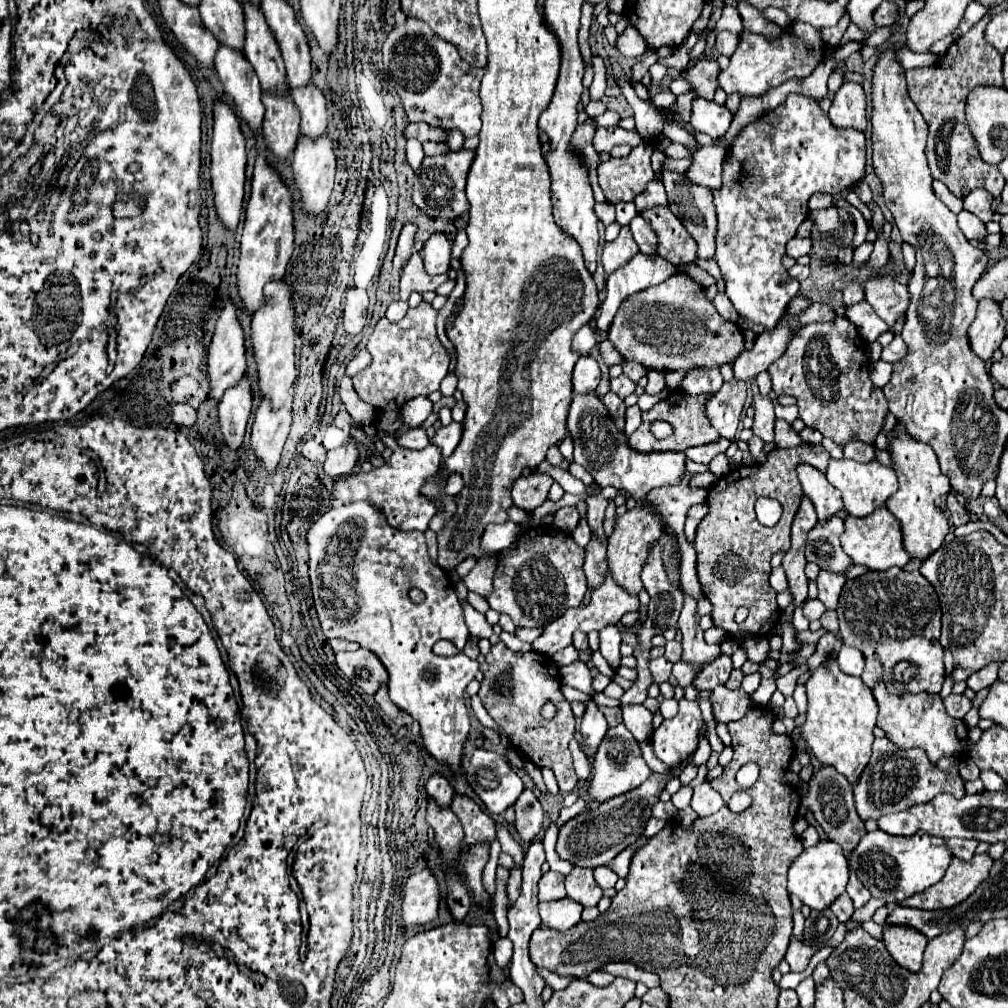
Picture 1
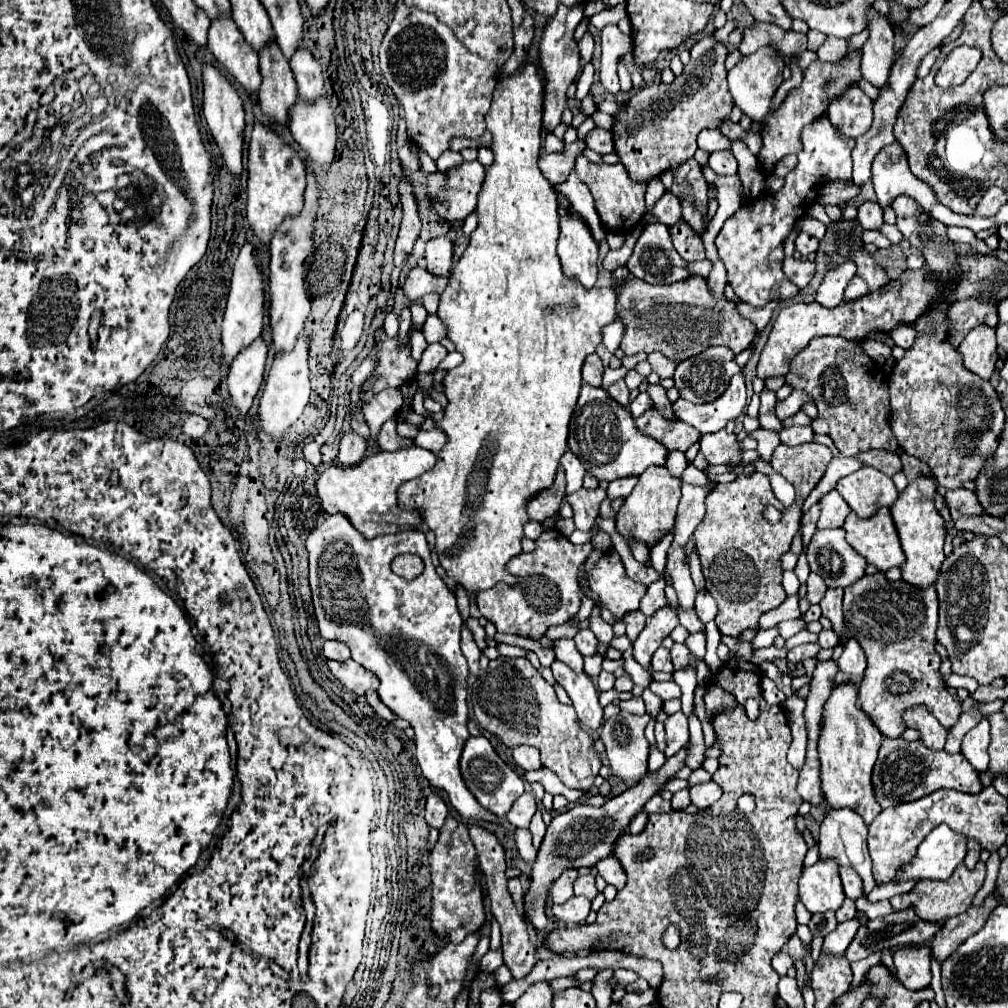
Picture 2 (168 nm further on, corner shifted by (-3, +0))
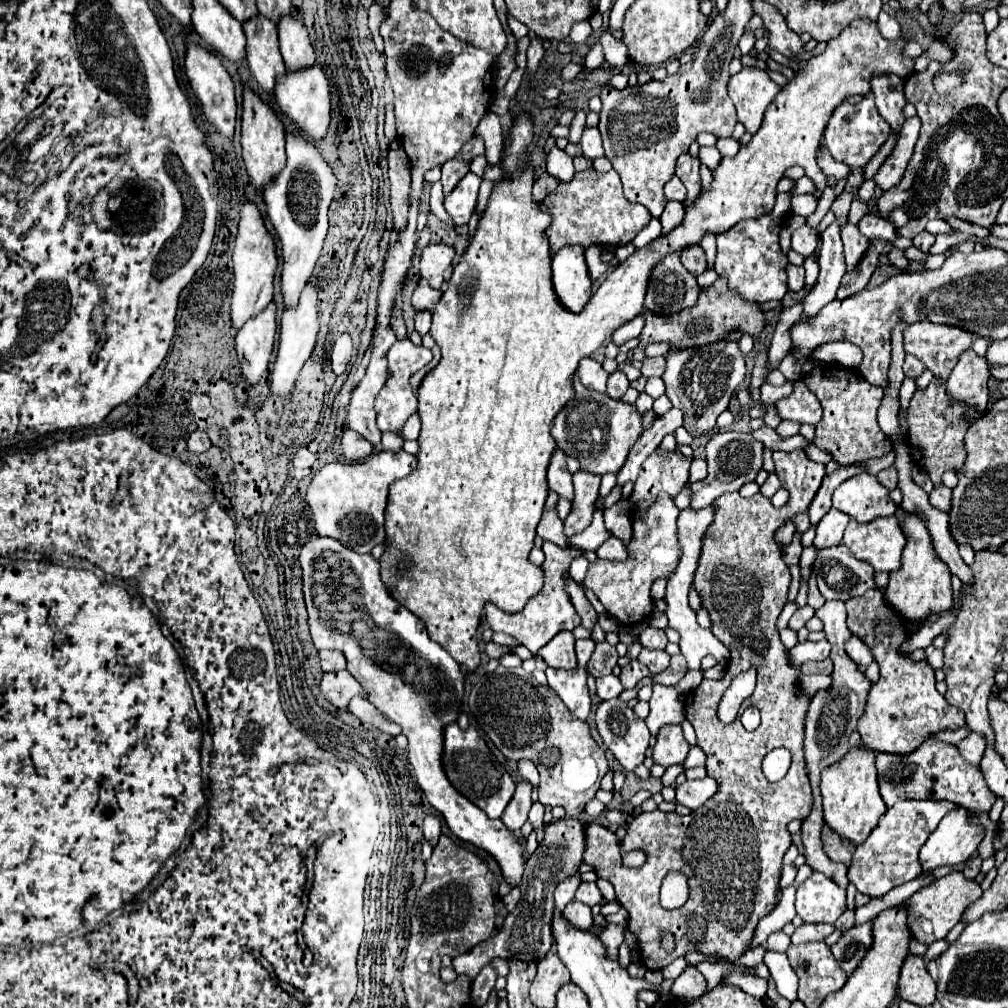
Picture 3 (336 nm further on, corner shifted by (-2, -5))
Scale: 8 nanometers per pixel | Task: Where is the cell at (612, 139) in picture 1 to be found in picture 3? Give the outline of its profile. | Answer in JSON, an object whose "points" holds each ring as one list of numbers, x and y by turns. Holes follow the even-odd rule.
{"points":[[586,127,582,133,582,141,580,141,582,153,590,159,598,159,604,157,604,149,602,149,602,137,600,131,596,127]]}

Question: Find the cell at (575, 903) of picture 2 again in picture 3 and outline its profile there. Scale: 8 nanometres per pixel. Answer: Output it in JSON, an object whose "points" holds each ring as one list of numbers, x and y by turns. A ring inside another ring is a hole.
{"points":[[572,901,566,905,566,909,562,913,564,913,564,919,568,919,568,923,572,923,572,927,574,925,578,929,590,929,592,927,592,911,584,903]]}

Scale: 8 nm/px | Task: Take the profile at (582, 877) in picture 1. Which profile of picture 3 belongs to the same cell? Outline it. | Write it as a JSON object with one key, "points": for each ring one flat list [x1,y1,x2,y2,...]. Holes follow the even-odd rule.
{"points":[[580,883,578,891,576,891,576,901,592,907,592,905,600,903,600,899,602,899,602,895,600,895,600,889,596,887,596,883]]}

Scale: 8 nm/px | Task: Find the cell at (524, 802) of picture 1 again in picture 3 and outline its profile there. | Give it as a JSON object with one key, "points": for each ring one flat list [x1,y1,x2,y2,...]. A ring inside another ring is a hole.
{"points":[[520,781,516,785,516,793,512,797,512,801,508,803,506,811,502,813,502,821,510,831,520,831,520,827,528,821,528,811,532,807,532,799,530,799,530,783]]}

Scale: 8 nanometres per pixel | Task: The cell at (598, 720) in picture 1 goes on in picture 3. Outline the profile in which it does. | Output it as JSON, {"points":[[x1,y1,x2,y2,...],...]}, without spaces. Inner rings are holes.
{"points":[[546,669,546,677,550,687,558,693,558,697,566,703,566,707,576,715,580,721,586,721,590,715,590,691,586,685,586,671,584,669]]}

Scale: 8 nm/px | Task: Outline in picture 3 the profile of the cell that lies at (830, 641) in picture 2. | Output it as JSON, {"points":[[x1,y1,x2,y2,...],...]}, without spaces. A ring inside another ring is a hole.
{"points":[[822,639,818,643,812,643,812,641,798,643,796,647,792,647,788,651,788,659,790,659,792,667,800,667,806,661,822,661,828,655,830,655,830,643,826,639]]}

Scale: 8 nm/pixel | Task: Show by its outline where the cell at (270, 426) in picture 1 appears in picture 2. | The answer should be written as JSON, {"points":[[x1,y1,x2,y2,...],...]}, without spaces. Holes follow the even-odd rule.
{"points":[[305,334,297,336,295,348,291,352,279,352,273,360,273,366,269,370,265,390,261,396,261,406,259,406,259,416,261,416,261,426,267,434,273,438,283,438,283,434,289,430,289,426,301,416,303,408,309,402,309,340]]}

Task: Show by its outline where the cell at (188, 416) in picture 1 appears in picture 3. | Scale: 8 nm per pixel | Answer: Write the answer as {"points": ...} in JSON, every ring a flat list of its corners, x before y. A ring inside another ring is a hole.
{"points":[[196,429,190,437,188,437,188,449,192,451,192,453,204,453,204,451,208,451,210,449,210,439,208,439,208,435,202,431,202,429]]}

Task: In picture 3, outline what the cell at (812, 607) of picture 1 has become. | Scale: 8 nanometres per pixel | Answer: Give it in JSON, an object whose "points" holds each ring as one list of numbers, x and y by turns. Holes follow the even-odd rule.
{"points":[[808,605,808,607,800,607,800,609,792,615,792,619,790,619,790,629,792,629,792,631,800,631,810,617,814,617,814,609,812,609,810,605]]}

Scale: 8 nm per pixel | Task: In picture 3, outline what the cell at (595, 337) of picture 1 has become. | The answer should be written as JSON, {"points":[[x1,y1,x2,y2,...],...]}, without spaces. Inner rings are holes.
{"points":[[636,315,636,319,624,323,622,327,618,327,618,329,612,333,612,341,614,341,616,345,622,345,622,343,638,337,640,331,642,331,642,327,644,327,644,317,642,317,642,315]]}

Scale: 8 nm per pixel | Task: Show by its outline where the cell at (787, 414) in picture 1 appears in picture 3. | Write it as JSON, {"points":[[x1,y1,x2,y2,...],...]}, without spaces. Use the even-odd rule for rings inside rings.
{"points":[[802,381,794,383,792,395,776,401,776,409,782,419,790,419,790,421,818,425,822,419,820,401]]}

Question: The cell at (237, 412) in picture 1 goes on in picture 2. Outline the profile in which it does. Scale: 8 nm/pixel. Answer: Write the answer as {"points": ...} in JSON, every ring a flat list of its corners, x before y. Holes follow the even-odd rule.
{"points":[[259,336,249,346,241,348,231,362,227,384,231,400,241,414,249,412,253,398,263,382,265,360,267,360,267,342]]}

